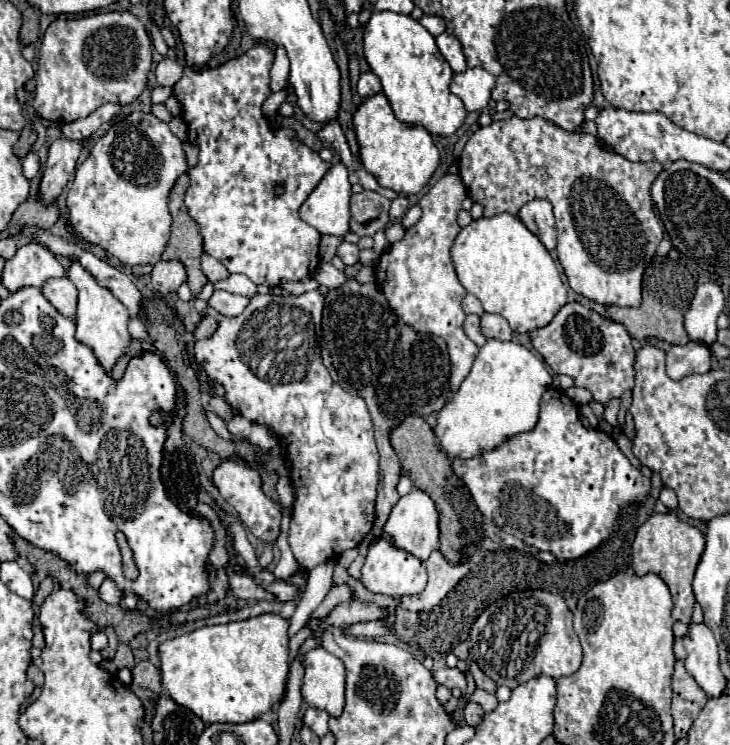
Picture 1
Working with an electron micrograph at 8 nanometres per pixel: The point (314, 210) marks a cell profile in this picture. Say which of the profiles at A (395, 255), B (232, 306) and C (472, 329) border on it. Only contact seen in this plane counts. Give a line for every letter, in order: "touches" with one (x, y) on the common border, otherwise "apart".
A: apart
B: apart
C: apart

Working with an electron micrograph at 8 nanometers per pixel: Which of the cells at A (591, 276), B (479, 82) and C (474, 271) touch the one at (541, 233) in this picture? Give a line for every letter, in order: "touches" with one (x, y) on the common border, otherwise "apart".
A: touches (552, 212)
B: apart
C: touches (532, 233)

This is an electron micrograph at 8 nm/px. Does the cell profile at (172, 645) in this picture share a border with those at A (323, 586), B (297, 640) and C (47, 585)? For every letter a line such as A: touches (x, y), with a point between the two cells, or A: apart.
A: touches (288, 629)
B: touches (288, 650)
C: apart

